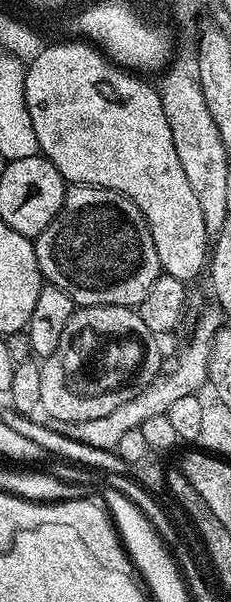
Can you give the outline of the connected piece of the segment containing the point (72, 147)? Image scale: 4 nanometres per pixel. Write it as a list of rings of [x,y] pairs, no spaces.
[[[67,41],[69,43],[57,43],[54,47],[43,46],[28,60],[25,69],[25,100],[27,101],[27,113],[31,113],[31,126],[35,129],[37,146],[40,154],[46,159],[50,159],[59,169],[59,173],[64,179],[73,185],[84,185],[86,187],[106,187],[115,193],[125,195],[136,205],[143,213],[147,225],[151,229],[151,241],[155,241],[155,253],[159,253],[161,270],[166,275],[175,277],[182,281],[190,281],[197,274],[202,274],[203,268],[207,263],[207,256],[211,251],[211,239],[207,235],[206,226],[203,223],[203,212],[199,209],[198,198],[195,197],[190,188],[190,182],[187,181],[186,174],[179,163],[178,154],[175,153],[174,142],[171,139],[170,126],[167,125],[166,114],[163,113],[160,93],[158,88],[152,83],[146,81],[140,74],[132,70],[125,70],[124,67],[118,67],[102,52],[88,41]]]

